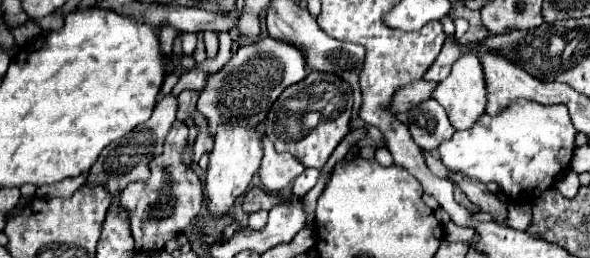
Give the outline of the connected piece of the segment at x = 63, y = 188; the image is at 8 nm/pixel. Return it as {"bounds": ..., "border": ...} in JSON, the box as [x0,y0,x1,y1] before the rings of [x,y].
{"bounds":[38,171,88,197],"border":[[[88,171],[54,185],[44,185],[38,189],[38,197],[72,197],[80,187],[86,185],[86,177],[88,177]]]}

